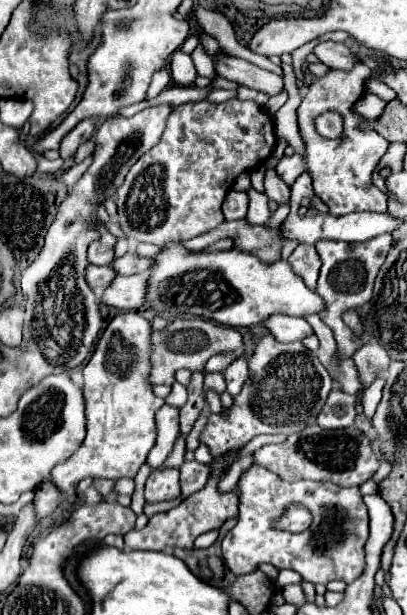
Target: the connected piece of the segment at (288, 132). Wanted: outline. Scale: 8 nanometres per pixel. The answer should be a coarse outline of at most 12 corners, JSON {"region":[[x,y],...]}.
{"region":[[282,63],[288,100],[273,116],[276,135],[304,157],[291,65]]}

